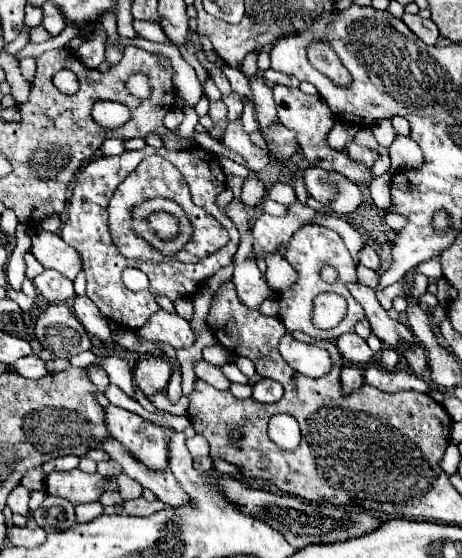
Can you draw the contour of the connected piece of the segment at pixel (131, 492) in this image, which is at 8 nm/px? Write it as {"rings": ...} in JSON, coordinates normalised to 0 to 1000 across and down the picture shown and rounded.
{"rings":[[[260,849],[251,860],[255,860],[255,882],[260,882],[264,896],[303,892],[303,885],[307,885],[307,871],[303,871],[294,860],[277,857],[273,849]]]}

